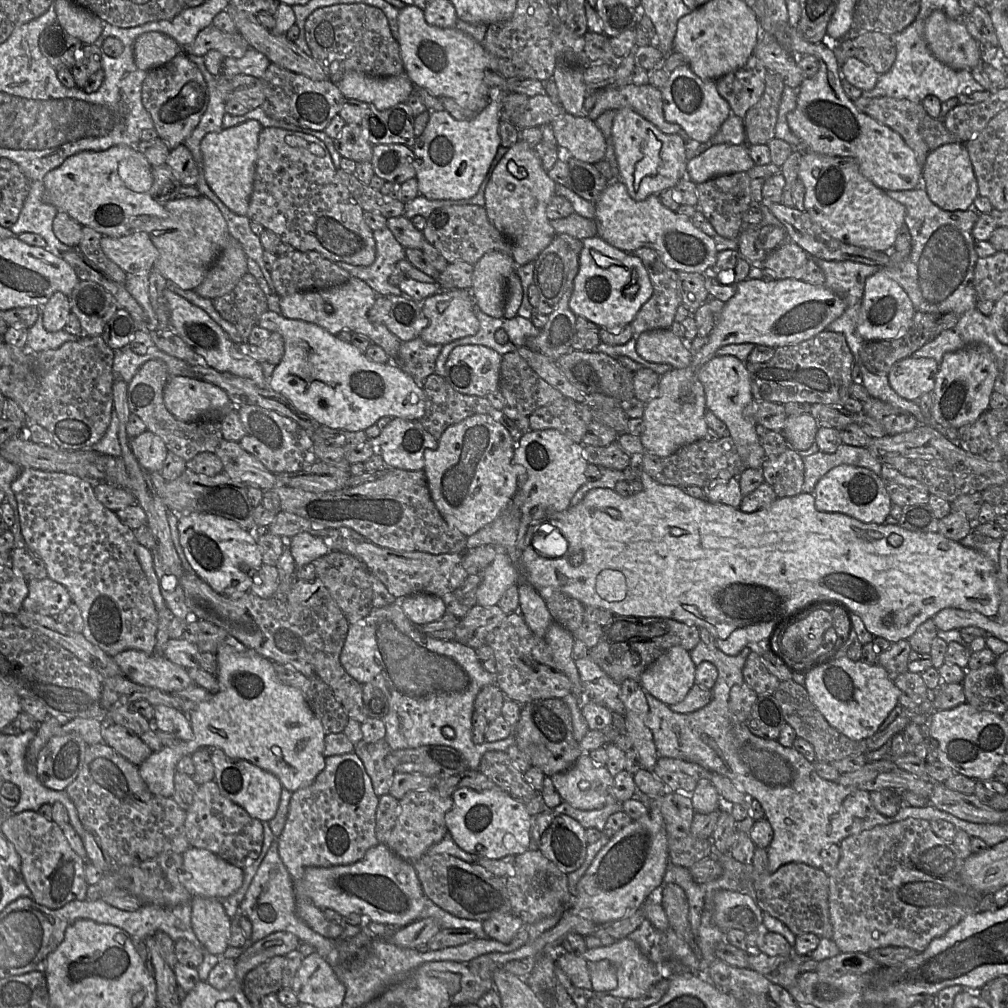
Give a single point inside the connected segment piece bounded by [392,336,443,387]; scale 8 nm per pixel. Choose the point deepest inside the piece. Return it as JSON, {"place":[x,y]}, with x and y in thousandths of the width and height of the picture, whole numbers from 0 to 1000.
{"place":[412,354]}

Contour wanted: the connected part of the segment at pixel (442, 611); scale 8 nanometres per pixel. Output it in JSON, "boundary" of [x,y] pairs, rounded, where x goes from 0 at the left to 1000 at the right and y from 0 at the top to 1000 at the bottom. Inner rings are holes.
{"boundary":[[[413,588],[396,595],[401,608],[413,621],[434,616],[443,608],[439,594],[433,590]]]}

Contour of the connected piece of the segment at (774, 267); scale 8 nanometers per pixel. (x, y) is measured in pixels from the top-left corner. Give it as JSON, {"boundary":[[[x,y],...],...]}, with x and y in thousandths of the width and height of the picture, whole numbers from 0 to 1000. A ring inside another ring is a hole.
{"boundary":[[[780,238],[763,250],[755,263],[769,270],[772,276],[796,277],[803,256],[791,241]]]}

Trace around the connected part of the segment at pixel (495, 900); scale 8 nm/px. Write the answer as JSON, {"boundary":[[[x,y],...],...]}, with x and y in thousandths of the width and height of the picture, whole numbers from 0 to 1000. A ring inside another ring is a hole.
{"boundary":[[[444,847],[426,848],[408,854],[418,875],[422,889],[444,906],[459,912],[480,914],[497,907],[508,907],[502,871],[489,868],[473,856],[464,856]]]}

